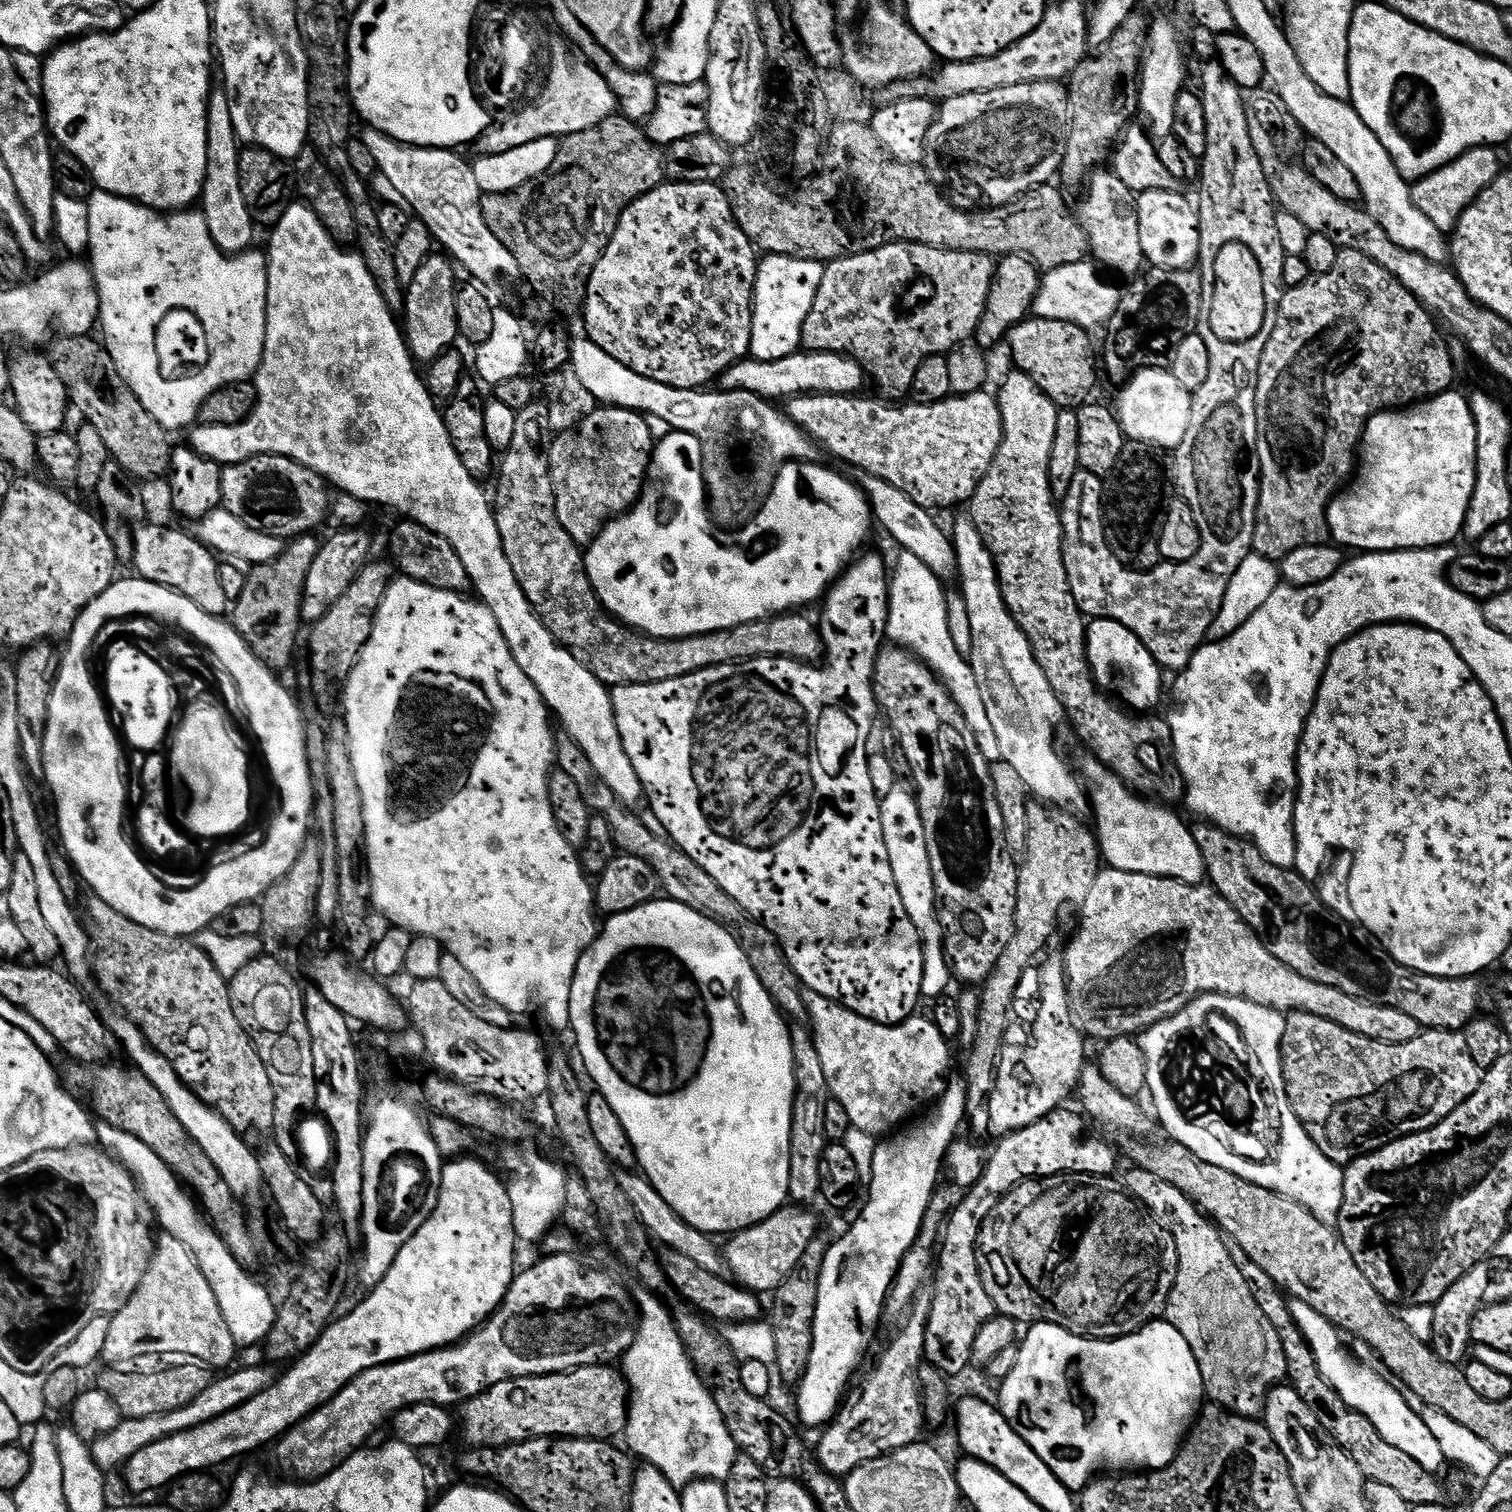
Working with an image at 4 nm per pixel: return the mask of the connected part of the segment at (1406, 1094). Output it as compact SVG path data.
M1305 1012L1287 1013L1286 1034L1282 1038L1282 1070L1280 1074L1284 1076L1286 1094L1290 1098L1290 1106L1294 1110L1294 1114L1300 1119L1303 1135L1312 1140L1314 1146L1318 1150L1322 1150L1322 1154L1326 1154L1326 1158L1330 1158L1330 1162L1341 1166L1347 1166L1351 1160L1376 1152L1390 1142L1401 1140L1403 1136L1413 1136L1438 1126L1438 1122L1442 1122L1447 1116L1454 1114L1454 1110L1458 1110L1458 1106L1462 1106L1462 1102L1466 1102L1475 1094L1482 1079L1482 1070L1476 1065L1474 1058L1470 1058L1470 1050L1466 1047L1463 1031L1443 1032L1441 1028L1434 1028L1421 1031L1420 1036L1413 1038L1411 1042L1387 1044L1370 1038L1362 1038L1362 1034L1354 1034L1350 1030L1338 1026L1338 1022L1326 1022L1326 1018L1318 1018L1318 1014L1306 1014Z

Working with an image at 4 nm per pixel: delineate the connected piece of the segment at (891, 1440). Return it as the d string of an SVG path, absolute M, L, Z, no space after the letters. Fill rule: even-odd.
M921 1290L906 1319L899 1325L901 1328L896 1337L881 1354L876 1369L865 1378L864 1389L857 1394L856 1401L849 1408L848 1405L841 1407L835 1419L823 1429L824 1437L814 1448L814 1456L828 1475L847 1478L860 1464L902 1450L921 1439L920 1431L925 1431L926 1425L918 1370L924 1360L926 1326L931 1309L931 1291Z

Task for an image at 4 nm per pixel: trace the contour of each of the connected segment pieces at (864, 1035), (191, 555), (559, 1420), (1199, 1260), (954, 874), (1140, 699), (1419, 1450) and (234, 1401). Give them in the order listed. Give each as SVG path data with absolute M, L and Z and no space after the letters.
M807 990L802 994L802 1002L808 1011L806 1020L818 1046L818 1055L822 1058L822 1071L826 1074L831 1099L846 1106L852 1127L877 1138L887 1137L895 1133L905 1123L903 1120L914 1115L924 1103L935 1105L943 1096L950 1079L948 1067L952 1064L952 1056L948 1053L949 1041L945 1040L931 1019L924 1017L923 1020L920 1014L916 1014L900 1024L879 1024L854 1014L854 1010L838 1000Z
M141 523L134 532L136 545L132 564L136 568L135 575L141 580L166 586L190 598L190 602L198 602L198 606L202 606L206 614L224 616L229 611L230 602L222 590L221 561L217 553L196 539L191 531L179 532L178 529L167 528L164 524L148 523Z
M604 1364L574 1368L570 1372L555 1372L545 1376L513 1376L498 1386L490 1386L482 1394L465 1400L458 1408L458 1432L464 1435L469 1449L503 1448L505 1444L520 1444L538 1438L571 1438L573 1440L615 1441L623 1437L628 1424L628 1382L619 1371Z
M1135 1166L1129 1169L1129 1172L1122 1176L1124 1189L1135 1200L1139 1200L1174 1238L1180 1269L1170 1290L1168 1304L1164 1307L1164 1316L1166 1323L1174 1326L1174 1330L1178 1330L1178 1334L1186 1338L1190 1350L1194 1350L1194 1358L1198 1358L1198 1370L1202 1370L1205 1397L1236 1416L1263 1417L1264 1399L1273 1388L1285 1383L1288 1374L1286 1354L1282 1350L1282 1338L1278 1338L1278 1330L1270 1326L1270 1318L1266 1318L1266 1314L1262 1314L1258 1307L1258 1302L1254 1302L1254 1294L1250 1286L1246 1286L1246 1278L1242 1278L1238 1266L1234 1266L1234 1258L1230 1258L1228 1240L1220 1229L1193 1204L1190 1197L1178 1190L1178 1186L1162 1182L1162 1178L1150 1174L1150 1170Z
M899 646L885 647L876 660L872 689L879 711L896 732L906 754L912 771L911 783L916 783L914 795L926 830L926 850L930 850L930 870L934 874L940 926L944 929L948 970L964 986L983 985L1016 932L1020 881L1018 860L1006 842L1002 810L998 810L998 798L994 798L990 761L982 754L960 707L953 702L939 676L911 652Z
M1093 619L1087 625L1086 631L1088 634L1088 665L1092 671L1092 677L1096 679L1097 688L1105 694L1111 694L1121 705L1127 706L1133 713L1151 713L1148 711L1159 702L1160 691L1163 690L1164 684L1160 681L1160 675L1162 675L1160 663L1150 654L1150 650L1146 650L1146 646L1142 646L1140 639L1130 630L1126 630L1126 626L1113 620Z
M1292 1300L1290 1307L1298 1330L1306 1338L1318 1362L1318 1370L1322 1370L1322 1378L1326 1378L1326 1382L1330 1382L1330 1386L1338 1390L1342 1402L1346 1402L1346 1406L1358 1410L1358 1414L1374 1422L1374 1430L1378 1430L1378 1434L1382 1434L1382 1438L1390 1442L1390 1446L1398 1446L1398 1450L1410 1454L1410 1458L1414 1458L1414 1462L1418 1462L1418 1466L1422 1466L1428 1472L1439 1473L1439 1468L1445 1467L1446 1464L1442 1446L1438 1446L1434 1434L1430 1434L1423 1415L1406 1404L1402 1394L1390 1384L1389 1379L1380 1377L1374 1369L1356 1361L1344 1349L1344 1344L1340 1341L1340 1329L1335 1328L1326 1318L1322 1318L1322 1314L1314 1310L1314 1306L1306 1306L1306 1302L1301 1300Z
M248 1368L245 1372L234 1373L233 1376L224 1375L228 1374L217 1375L212 1384L206 1386L206 1390L202 1390L202 1394L198 1394L198 1398L194 1398L194 1402L190 1402L178 1410L170 1410L166 1414L150 1418L121 1419L120 1424L114 1426L114 1430L110 1430L110 1434L99 1436L97 1440L91 1441L90 1447L94 1462L99 1468L105 1470L123 1469L128 1460L134 1458L134 1454L138 1454L138 1450L142 1450L142 1446L150 1446L150 1442L158 1442L158 1438L170 1438L170 1434L178 1434L182 1430L202 1426L202 1422L210 1422L210 1418L218 1418L222 1414L226 1414L226 1410L234 1410L238 1406L242 1406L242 1402L246 1402L257 1392L268 1388L274 1379L273 1373L270 1374L264 1368Z

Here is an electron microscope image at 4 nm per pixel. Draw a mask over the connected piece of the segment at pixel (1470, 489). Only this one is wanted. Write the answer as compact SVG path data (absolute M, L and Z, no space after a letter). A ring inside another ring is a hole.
M1449 390L1437 396L1429 396L1427 400L1419 401L1405 407L1403 410L1378 412L1375 416L1371 416L1367 424L1364 425L1364 433L1360 435L1360 446L1358 449L1358 475L1347 487L1332 497L1332 504L1328 508L1328 531L1331 539L1337 545L1343 546L1345 549L1357 548L1355 551L1360 554L1403 552L1417 548L1442 548L1451 545L1453 543L1452 539L1456 535L1459 537L1463 533L1466 514L1470 506L1470 498L1474 494L1474 486L1476 485L1476 423L1474 422L1474 414L1472 413L1469 397L1467 395L1463 396L1462 393L1456 391Z

